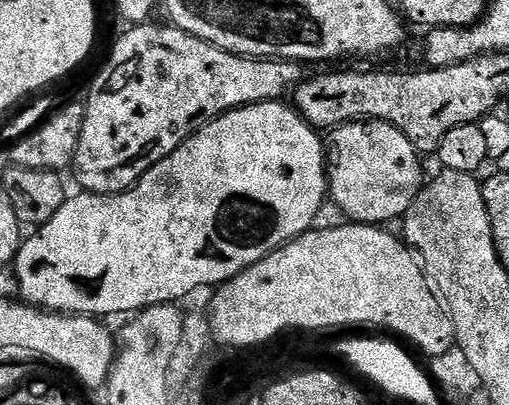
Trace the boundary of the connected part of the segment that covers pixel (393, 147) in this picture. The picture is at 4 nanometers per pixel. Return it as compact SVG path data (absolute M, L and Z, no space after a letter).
M374 119L345 123L342 127L332 128L330 139L327 139L327 195L346 220L366 225L382 225L393 217L405 216L411 201L421 191L422 156L395 125L380 123Z

